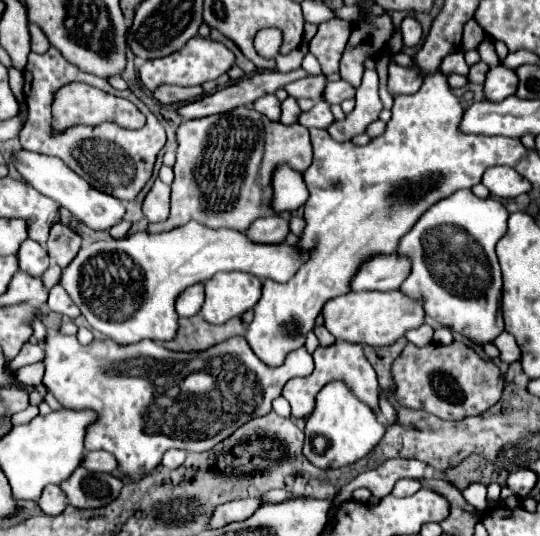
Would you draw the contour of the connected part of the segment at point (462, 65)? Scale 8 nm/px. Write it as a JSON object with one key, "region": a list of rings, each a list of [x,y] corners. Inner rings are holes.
{"region":[[[458,50],[458,52],[454,52],[454,54],[450,54],[450,56],[446,56],[444,60],[442,60],[442,64],[440,64],[440,70],[444,72],[444,74],[450,74],[450,72],[456,72],[456,74],[468,74],[468,64],[466,64],[466,60],[464,60],[464,52],[462,50]]]}

